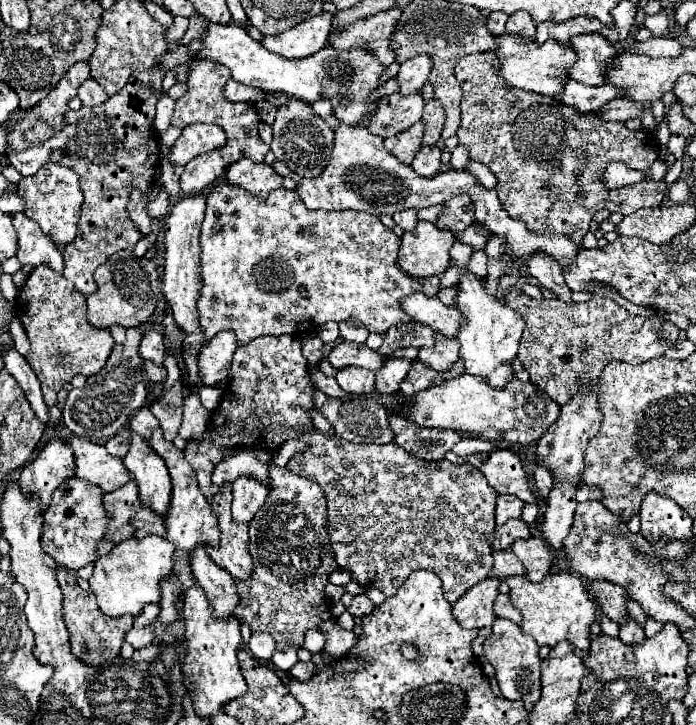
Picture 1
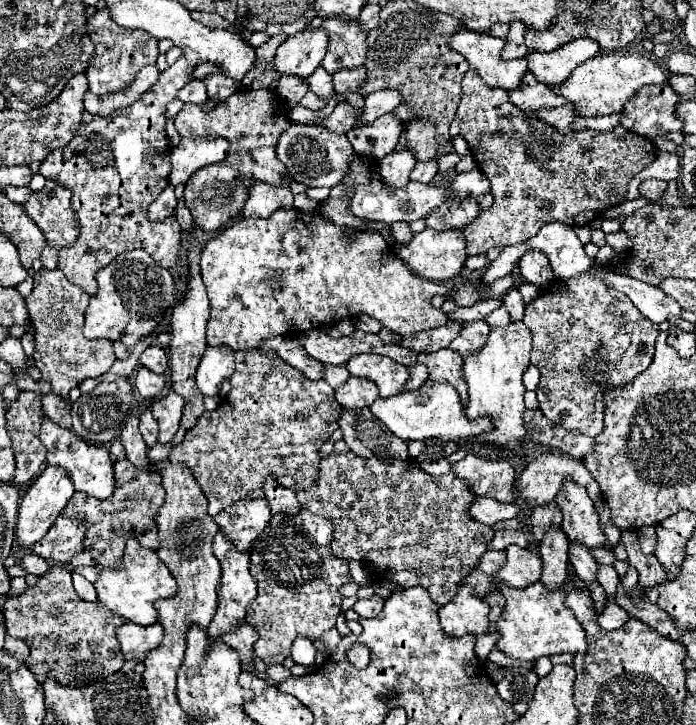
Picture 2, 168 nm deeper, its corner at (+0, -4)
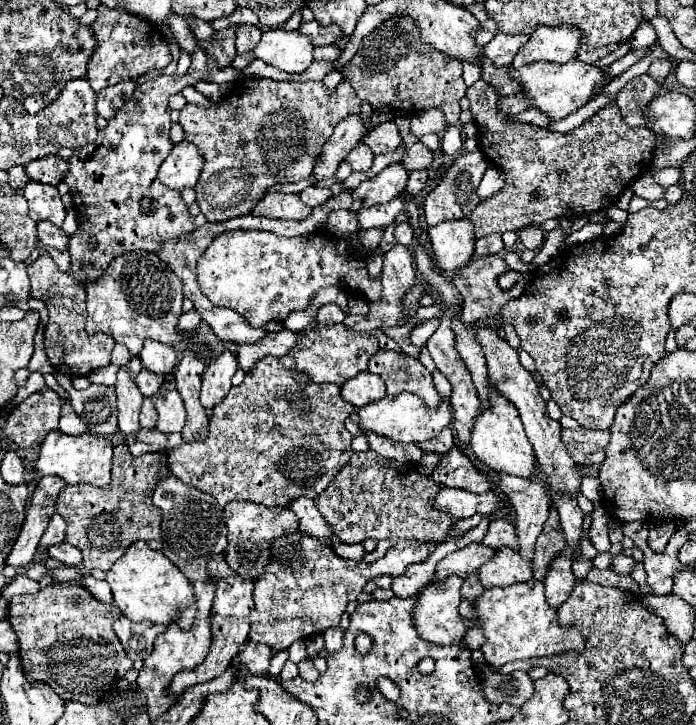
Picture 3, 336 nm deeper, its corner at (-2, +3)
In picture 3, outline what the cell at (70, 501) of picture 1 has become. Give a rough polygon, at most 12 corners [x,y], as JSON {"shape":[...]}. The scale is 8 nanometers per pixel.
{"shape":[[53,515],[41,537],[41,545],[59,545],[65,541],[65,521]]}

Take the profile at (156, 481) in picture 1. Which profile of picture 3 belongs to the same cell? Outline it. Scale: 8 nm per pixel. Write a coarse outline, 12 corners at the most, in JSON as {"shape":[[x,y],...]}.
{"shape":[[131,357],[117,373],[115,395],[119,429],[139,431],[143,395],[135,377],[143,369]]}

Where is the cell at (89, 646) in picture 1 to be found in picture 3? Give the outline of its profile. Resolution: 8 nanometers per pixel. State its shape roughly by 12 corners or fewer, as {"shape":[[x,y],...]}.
{"shape":[[77,583],[9,601],[29,683],[97,703],[133,661]]}

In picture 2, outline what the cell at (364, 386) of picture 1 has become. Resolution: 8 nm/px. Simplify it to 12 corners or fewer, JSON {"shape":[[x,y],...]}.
{"shape":[[351,376],[335,390],[343,408],[365,408],[379,398],[375,382]]}

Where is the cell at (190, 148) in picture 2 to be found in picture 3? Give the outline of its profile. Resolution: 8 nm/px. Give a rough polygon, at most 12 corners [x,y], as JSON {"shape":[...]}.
{"shape":[[181,141],[159,167],[159,181],[193,189],[203,157]]}

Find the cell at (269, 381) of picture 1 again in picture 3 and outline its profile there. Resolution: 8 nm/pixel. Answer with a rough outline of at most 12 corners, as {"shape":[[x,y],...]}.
{"shape":[[267,355],[171,449],[177,479],[289,507],[351,459],[353,405]]}

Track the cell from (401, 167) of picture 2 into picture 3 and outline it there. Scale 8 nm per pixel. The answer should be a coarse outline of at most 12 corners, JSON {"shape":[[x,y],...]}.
{"shape":[[389,165],[351,191],[357,215],[391,201],[405,189],[407,169]]}

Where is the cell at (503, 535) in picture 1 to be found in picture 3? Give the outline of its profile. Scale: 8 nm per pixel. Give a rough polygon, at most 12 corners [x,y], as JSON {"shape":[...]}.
{"shape":[[493,519],[481,541],[491,549],[519,549],[515,525]]}

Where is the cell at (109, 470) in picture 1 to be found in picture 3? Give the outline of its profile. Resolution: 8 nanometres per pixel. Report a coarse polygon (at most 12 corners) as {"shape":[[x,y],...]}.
{"shape":[[51,431],[35,469],[105,487],[113,445],[93,433]]}

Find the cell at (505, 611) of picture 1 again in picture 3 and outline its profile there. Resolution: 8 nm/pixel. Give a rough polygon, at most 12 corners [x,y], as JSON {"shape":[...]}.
{"shape":[[475,573],[463,579],[461,595],[469,601],[475,601],[481,587]]}

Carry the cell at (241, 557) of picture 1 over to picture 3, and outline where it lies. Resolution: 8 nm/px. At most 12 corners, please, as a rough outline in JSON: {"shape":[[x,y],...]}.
{"shape":[[223,555],[207,567],[215,579],[211,649],[179,671],[167,693],[219,677],[247,641],[253,583]]}

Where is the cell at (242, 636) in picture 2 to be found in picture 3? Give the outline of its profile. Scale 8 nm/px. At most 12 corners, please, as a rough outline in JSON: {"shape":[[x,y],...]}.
{"shape":[[253,643],[241,647],[241,665],[255,675],[267,675],[269,645]]}

